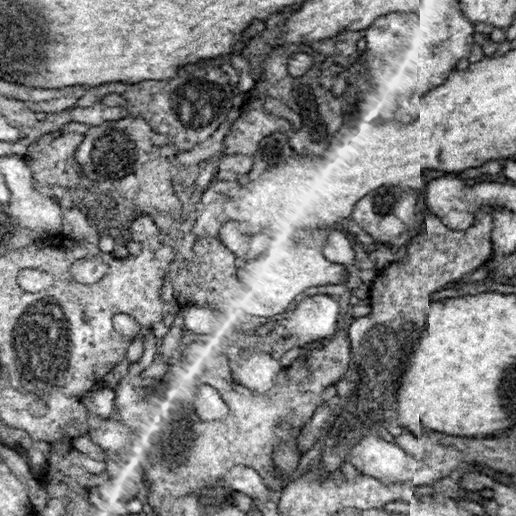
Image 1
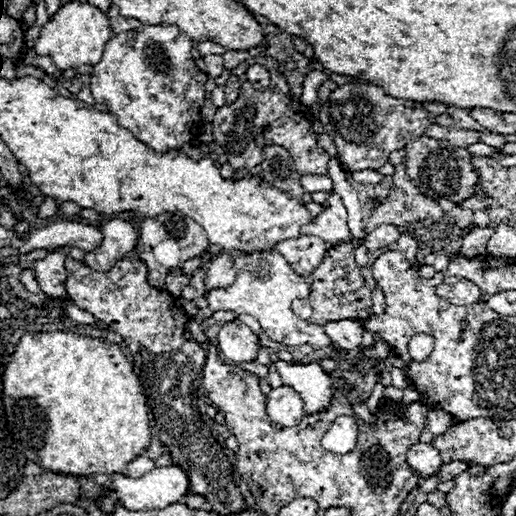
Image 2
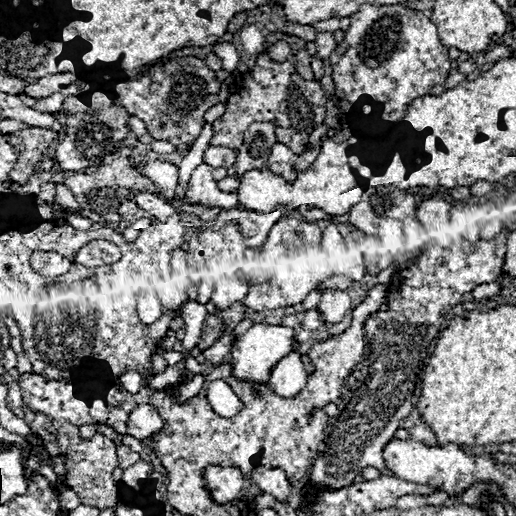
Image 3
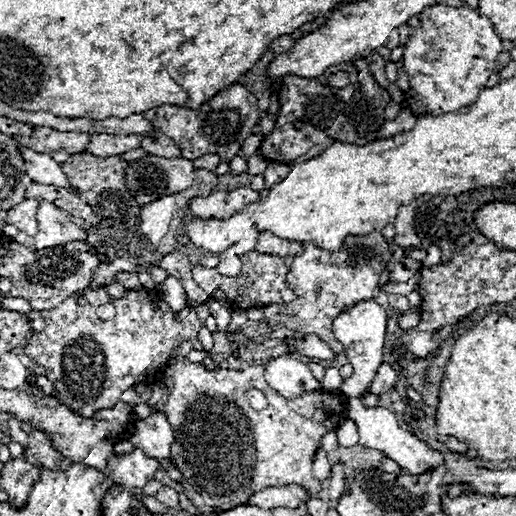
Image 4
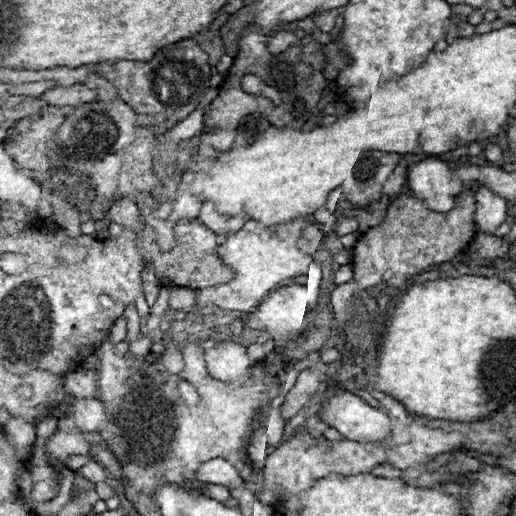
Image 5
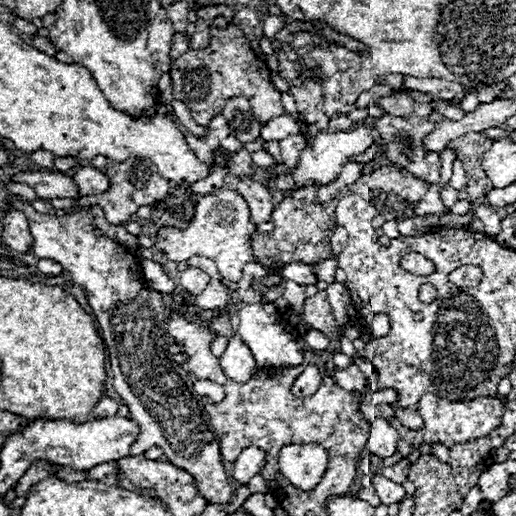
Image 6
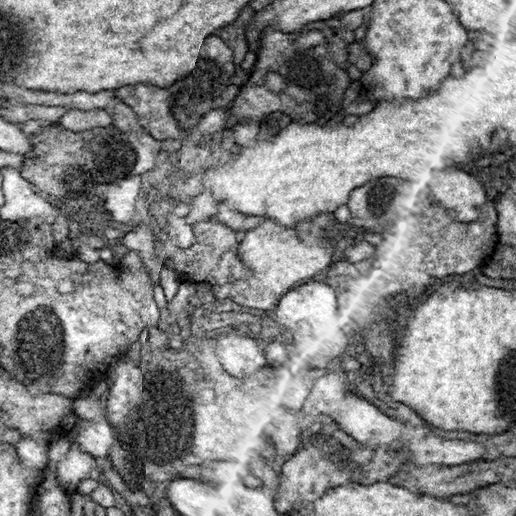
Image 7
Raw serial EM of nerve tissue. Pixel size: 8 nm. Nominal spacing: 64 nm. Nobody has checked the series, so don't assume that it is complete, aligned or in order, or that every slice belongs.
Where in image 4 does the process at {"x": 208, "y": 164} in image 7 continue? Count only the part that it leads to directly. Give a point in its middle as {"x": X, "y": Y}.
{"x": 221, "y": 205}

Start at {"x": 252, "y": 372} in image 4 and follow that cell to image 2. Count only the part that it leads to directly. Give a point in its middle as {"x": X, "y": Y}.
{"x": 281, "y": 464}

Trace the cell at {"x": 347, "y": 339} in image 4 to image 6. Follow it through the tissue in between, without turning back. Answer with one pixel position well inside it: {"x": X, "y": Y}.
{"x": 193, "y": 281}

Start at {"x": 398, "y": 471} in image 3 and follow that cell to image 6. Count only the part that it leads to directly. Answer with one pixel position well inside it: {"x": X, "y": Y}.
{"x": 80, "y": 446}

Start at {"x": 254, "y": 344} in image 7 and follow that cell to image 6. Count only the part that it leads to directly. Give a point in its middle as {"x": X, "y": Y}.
{"x": 238, "y": 363}

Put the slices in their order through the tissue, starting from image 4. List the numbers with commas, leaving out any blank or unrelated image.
4, 7, 5, 1, 2, 3, 6

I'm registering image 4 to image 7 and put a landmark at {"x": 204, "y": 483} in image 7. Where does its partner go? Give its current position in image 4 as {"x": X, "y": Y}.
{"x": 266, "y": 509}

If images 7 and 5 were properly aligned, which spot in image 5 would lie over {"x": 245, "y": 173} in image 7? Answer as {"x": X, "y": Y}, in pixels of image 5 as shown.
{"x": 223, "y": 175}

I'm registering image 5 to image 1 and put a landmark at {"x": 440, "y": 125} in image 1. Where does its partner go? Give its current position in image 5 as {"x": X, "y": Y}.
{"x": 419, "y": 108}

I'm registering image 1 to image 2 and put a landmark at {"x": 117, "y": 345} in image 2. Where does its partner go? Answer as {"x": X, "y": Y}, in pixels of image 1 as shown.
{"x": 436, "y": 303}

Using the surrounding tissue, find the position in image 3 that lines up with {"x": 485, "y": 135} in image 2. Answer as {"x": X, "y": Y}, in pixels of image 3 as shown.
{"x": 52, "y": 100}

